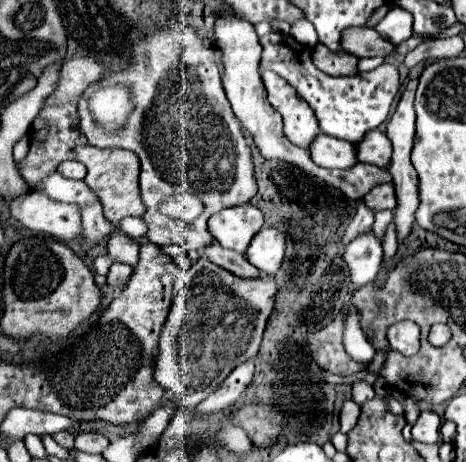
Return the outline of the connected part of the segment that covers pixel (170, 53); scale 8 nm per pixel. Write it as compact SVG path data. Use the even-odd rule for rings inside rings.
M173 18L169 20L167 30L155 32L145 40L133 44L133 62L129 68L113 72L105 76L101 82L89 86L79 102L79 116L81 116L79 126L93 146L127 148L139 156L141 160L139 186L141 186L143 204L147 208L143 214L143 222L147 224L147 240L157 246L161 240L161 244L179 244L185 250L203 250L209 242L213 242L207 230L209 216L223 208L245 204L257 194L249 146L243 138L241 124L231 112L231 104L221 86L221 76L215 64L215 56L217 56L215 50L203 46L203 40L185 22ZM103 84L125 84L133 92L135 108L129 114L125 128L119 128L117 132L101 132L101 128L93 124L93 116L89 116L89 96ZM169 218L181 223L181 228L175 226L171 228Z

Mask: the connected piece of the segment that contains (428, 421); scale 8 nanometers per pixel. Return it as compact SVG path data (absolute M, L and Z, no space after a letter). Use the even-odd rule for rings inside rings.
M423 410L411 430L411 438L423 444L437 444L439 440L439 414L433 410Z

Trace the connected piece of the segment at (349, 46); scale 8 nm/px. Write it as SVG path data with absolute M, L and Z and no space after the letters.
M349 28L347 32L343 32L341 48L361 58L389 58L395 54L395 44L389 44L389 40L381 38L381 34L375 32L375 28Z

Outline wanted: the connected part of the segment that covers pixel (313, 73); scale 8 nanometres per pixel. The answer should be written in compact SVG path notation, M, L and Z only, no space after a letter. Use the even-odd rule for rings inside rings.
M269 32L267 36L261 36L259 42L263 46L259 68L277 72L299 92L299 96L315 112L321 132L355 144L363 138L365 132L375 130L389 116L391 104L401 86L399 70L393 64L383 62L379 68L371 72L359 72L355 76L335 78L317 70L311 58L311 48L297 42L291 34Z

